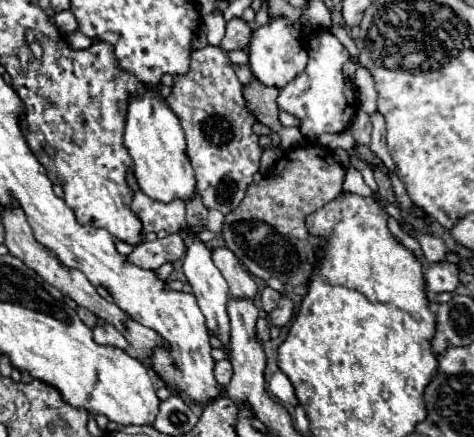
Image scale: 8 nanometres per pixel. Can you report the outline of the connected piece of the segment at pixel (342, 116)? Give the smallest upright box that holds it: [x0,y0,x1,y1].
[279,31,357,137]

